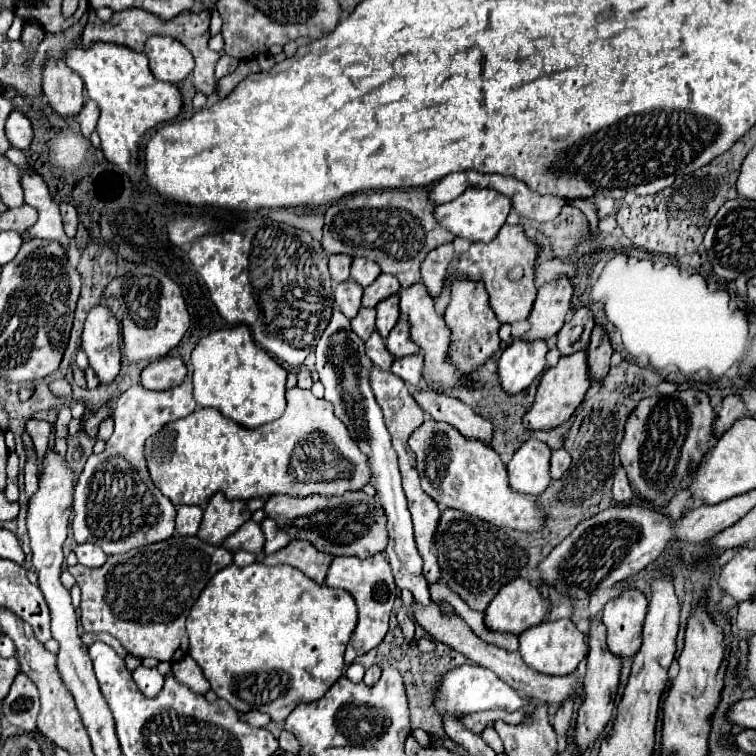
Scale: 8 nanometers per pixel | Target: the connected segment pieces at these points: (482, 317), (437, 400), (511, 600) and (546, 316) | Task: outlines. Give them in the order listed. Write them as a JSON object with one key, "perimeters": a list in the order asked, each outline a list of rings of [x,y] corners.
{"perimeters":[[[[456,280],[458,284],[452,286],[452,300],[444,312],[444,320],[450,328],[450,350],[448,350],[448,362],[464,376],[478,370],[488,358],[492,358],[500,350],[500,322],[496,320],[490,304],[488,304],[488,292],[484,290],[484,284],[472,282],[472,280]]],[[[430,386],[424,392],[414,392],[414,400],[420,404],[420,408],[432,416],[434,420],[442,420],[458,428],[464,436],[472,436],[484,442],[490,442],[492,436],[492,424],[478,416],[468,404],[464,404],[456,396],[434,392]]],[[[516,578],[492,598],[484,612],[484,624],[494,632],[522,634],[540,624],[550,610],[550,602],[524,578]]],[[[558,276],[550,284],[538,288],[536,302],[528,316],[530,330],[522,336],[522,340],[548,340],[560,332],[564,326],[566,314],[570,310],[572,284],[566,276]]]]}

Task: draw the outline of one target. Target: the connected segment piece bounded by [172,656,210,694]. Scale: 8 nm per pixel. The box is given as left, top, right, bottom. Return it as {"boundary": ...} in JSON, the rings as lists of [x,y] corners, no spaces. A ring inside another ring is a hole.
{"boundary":[[[186,656],[184,660],[172,664],[172,674],[176,676],[178,682],[186,684],[190,690],[194,690],[198,694],[206,694],[210,690],[210,684],[204,678],[200,666],[190,656]]]}

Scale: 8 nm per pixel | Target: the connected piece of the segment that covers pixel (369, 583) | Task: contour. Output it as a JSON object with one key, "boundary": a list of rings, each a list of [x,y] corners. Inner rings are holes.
{"boundary":[[[382,552],[368,556],[364,560],[358,556],[336,556],[330,564],[326,584],[332,588],[348,590],[358,604],[358,626],[356,626],[356,632],[352,634],[352,640],[348,642],[346,656],[344,656],[346,666],[350,666],[356,656],[362,656],[368,650],[376,648],[388,632],[388,616],[390,616],[392,604],[396,600],[394,576],[392,576],[386,556]],[[378,590],[384,590],[384,592],[378,592]]]}

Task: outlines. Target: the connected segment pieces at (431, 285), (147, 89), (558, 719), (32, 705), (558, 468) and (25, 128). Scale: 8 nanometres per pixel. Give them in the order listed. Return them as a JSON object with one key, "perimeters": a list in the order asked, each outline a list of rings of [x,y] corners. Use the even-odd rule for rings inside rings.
{"perimeters":[[[[452,242],[442,244],[440,248],[434,248],[424,258],[424,262],[420,266],[420,270],[422,270],[422,284],[426,286],[430,296],[436,298],[442,292],[444,280],[448,278],[448,272],[450,272],[452,260],[454,260],[454,246],[452,246]]],[[[82,34],[68,42],[64,50],[64,62],[76,74],[80,74],[84,80],[86,98],[94,100],[100,108],[96,132],[102,140],[106,160],[120,166],[136,182],[134,166],[138,160],[138,144],[148,128],[170,122],[178,116],[182,106],[178,88],[174,84],[156,80],[148,68],[148,58],[142,52],[134,52],[128,46],[110,42],[92,42],[88,48],[84,48]]],[[[564,700],[564,704],[560,704],[560,708],[558,708],[558,712],[556,712],[554,720],[552,720],[552,726],[554,726],[554,730],[558,734],[566,734],[568,726],[570,726],[570,720],[572,720],[572,704],[574,702]]],[[[20,672],[2,702],[2,714],[10,724],[22,728],[24,732],[34,732],[38,710],[40,702],[36,686],[32,684],[32,680],[28,680],[28,676]]],[[[564,448],[552,450],[552,458],[550,458],[550,474],[552,474],[552,478],[560,478],[566,472],[568,466],[570,466],[568,452]]],[[[14,110],[6,124],[6,136],[14,148],[28,150],[32,146],[32,136],[34,136],[30,120],[22,112]]]]}

